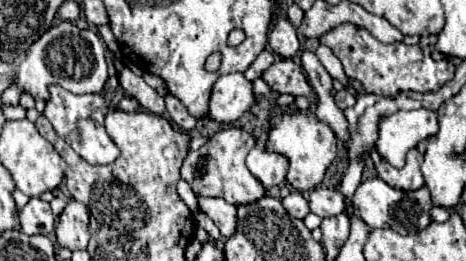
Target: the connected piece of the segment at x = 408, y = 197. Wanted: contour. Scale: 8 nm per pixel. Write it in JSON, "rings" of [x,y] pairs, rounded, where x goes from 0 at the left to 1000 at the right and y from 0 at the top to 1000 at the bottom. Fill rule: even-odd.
{"rings":[[[794,682],[773,697],[773,713],[760,736],[760,805],[764,820],[794,866],[794,874],[841,874],[858,897],[880,897],[880,889],[897,889],[906,874],[914,874],[927,843],[923,843],[923,736],[918,720],[901,720],[901,728],[884,728],[884,736],[867,736],[867,728],[850,728],[841,713],[833,713],[824,690],[815,682]]]}

